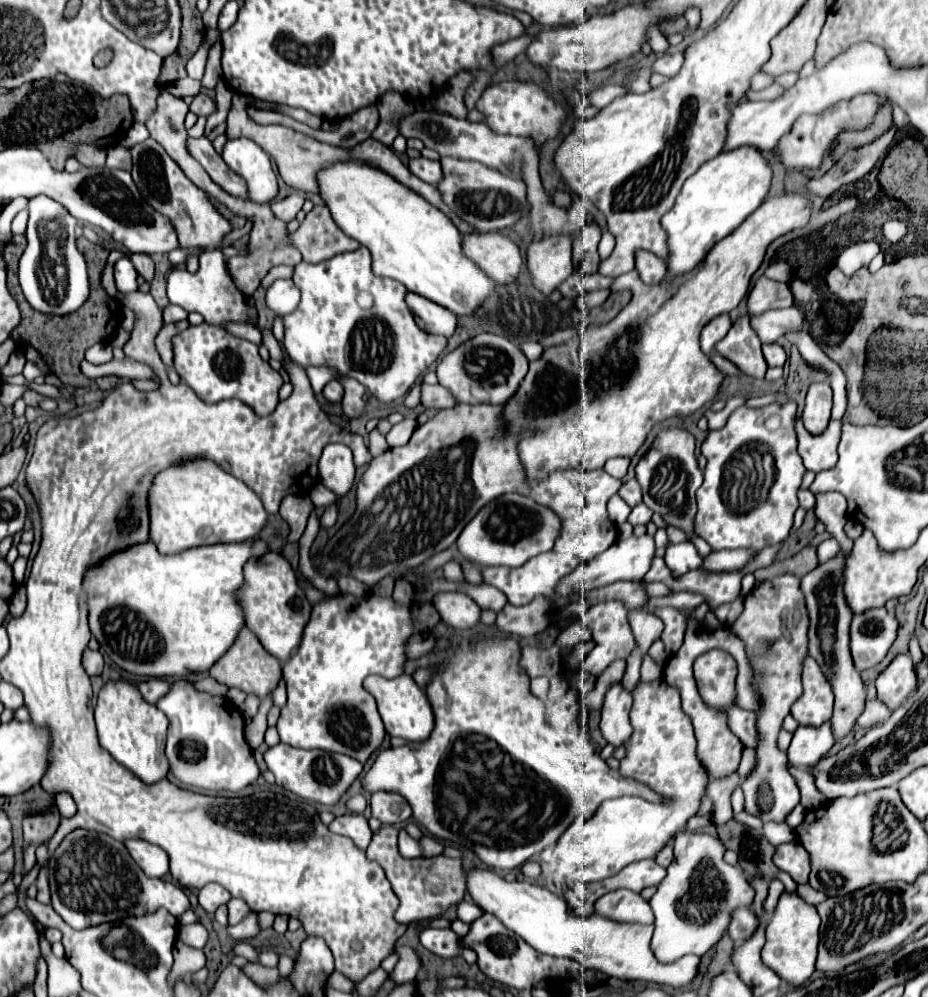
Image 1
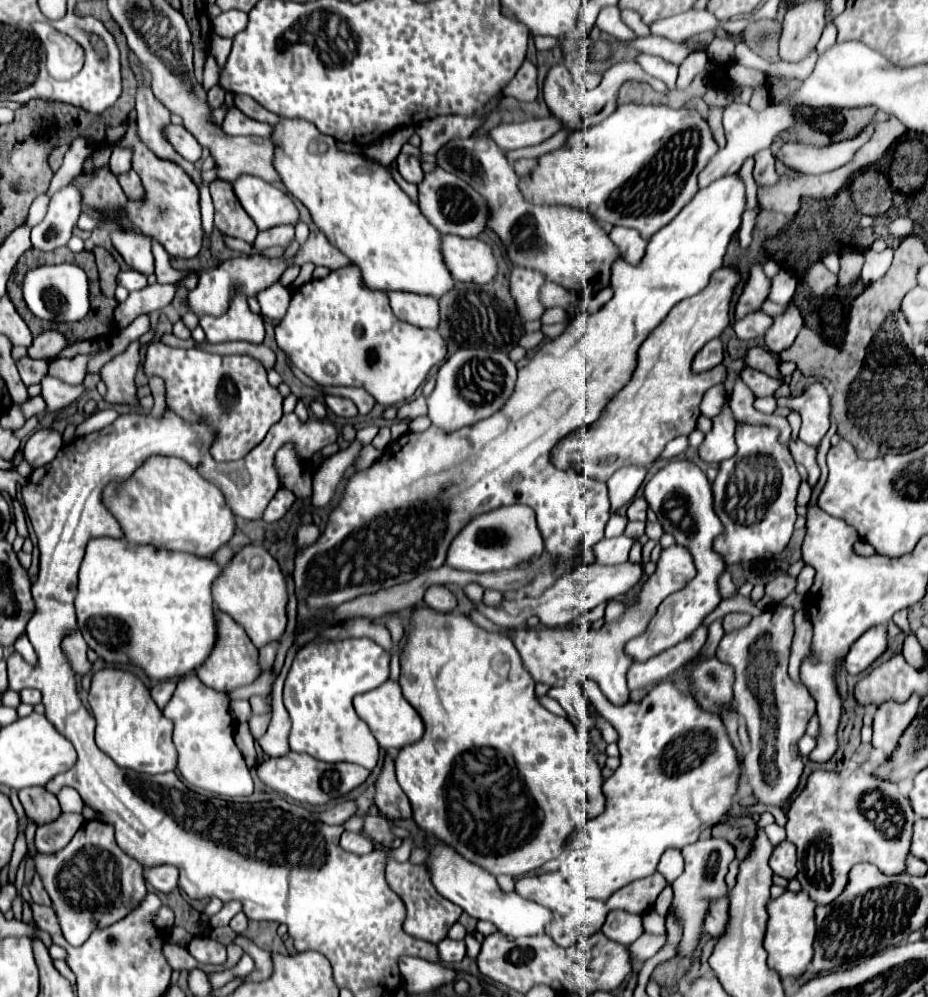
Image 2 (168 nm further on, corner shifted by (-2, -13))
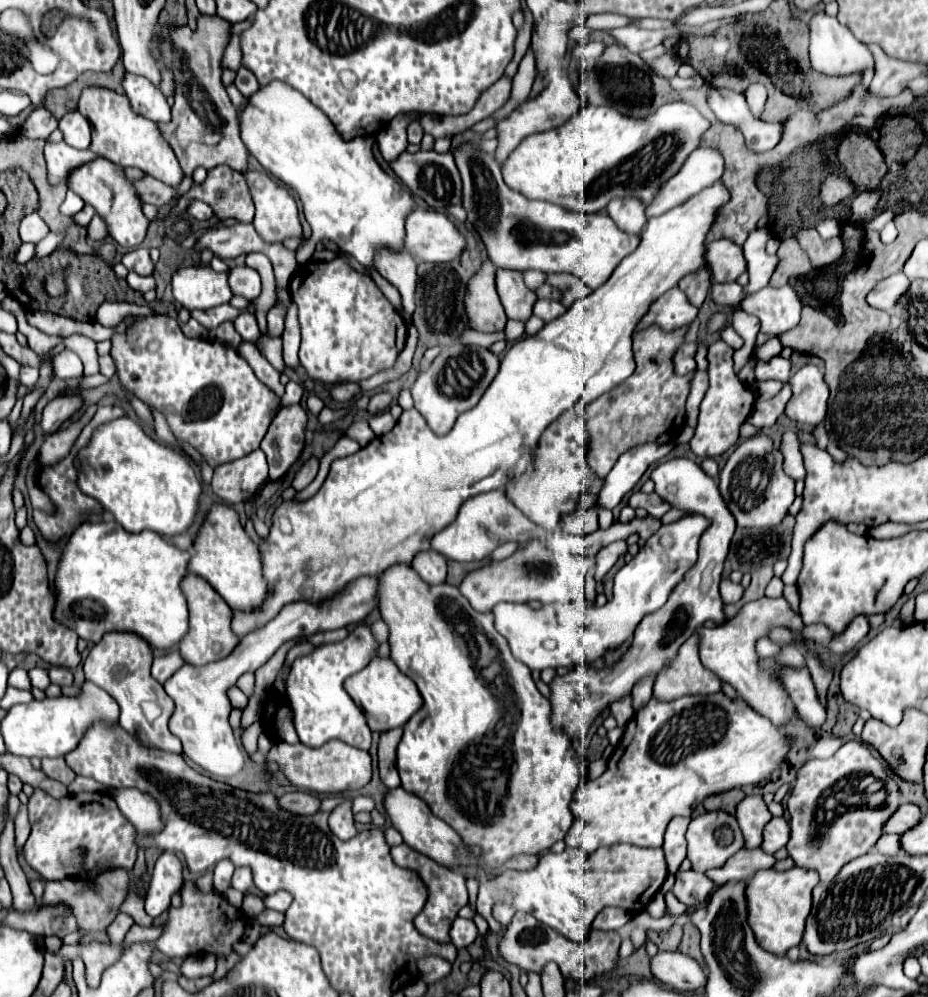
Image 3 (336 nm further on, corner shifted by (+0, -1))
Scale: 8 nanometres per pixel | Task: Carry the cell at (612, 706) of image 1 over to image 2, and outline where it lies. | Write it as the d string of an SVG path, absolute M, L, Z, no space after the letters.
M673 545L669 549L661 551L661 557L657 561L657 569L653 575L647 577L647 581L641 585L641 589L635 593L633 601L627 605L625 613L617 617L613 623L605 623L601 629L591 629L591 627L565 627L565 629L529 629L529 627L519 627L519 629L505 629L499 625L493 625L487 617L477 613L475 609L471 611L471 619L493 633L507 635L515 649L521 655L523 667L529 671L535 683L545 683L549 687L555 685L569 685L569 683L583 683L585 679L593 679L603 695L613 701L615 705L621 705L629 701L629 687L627 687L627 671L635 663L631 655L625 653L627 641L639 637L641 633L647 631L655 609L659 603L669 597L675 591L681 591L693 577L695 577L695 565L693 557L687 547Z

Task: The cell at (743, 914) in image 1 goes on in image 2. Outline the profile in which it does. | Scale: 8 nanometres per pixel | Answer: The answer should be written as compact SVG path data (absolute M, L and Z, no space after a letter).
M725 897L709 901L709 909L707 909L707 915L705 915L705 919L703 919L703 929L705 929L709 935L719 937L719 935L721 935L721 929L725 929L727 911L729 911L729 901L727 901Z

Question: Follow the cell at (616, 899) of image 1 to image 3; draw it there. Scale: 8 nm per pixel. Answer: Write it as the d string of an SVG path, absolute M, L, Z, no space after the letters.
M607 907L607 909L603 909L603 911L595 917L593 929L601 929L601 931L617 931L617 929L621 929L629 919L631 919L631 913L627 913L625 909Z

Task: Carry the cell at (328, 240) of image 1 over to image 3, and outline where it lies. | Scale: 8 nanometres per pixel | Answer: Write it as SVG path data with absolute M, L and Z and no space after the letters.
M211 267L179 269L173 279L173 297L185 309L211 309L229 303L233 293L227 287L227 271L217 273Z

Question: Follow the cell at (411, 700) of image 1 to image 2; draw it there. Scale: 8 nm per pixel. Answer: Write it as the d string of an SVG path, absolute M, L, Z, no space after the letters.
M387 679L377 689L355 695L353 697L353 707L355 707L357 715L369 725L373 737L377 739L379 747L383 747L383 749L401 749L401 747L405 747L409 743L415 743L423 735L423 719L411 707L411 703L403 697L401 687L399 687L397 681Z

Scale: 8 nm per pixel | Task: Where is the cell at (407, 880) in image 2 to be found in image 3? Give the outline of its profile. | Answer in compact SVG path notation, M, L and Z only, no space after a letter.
M405 843L397 845L397 847L391 847L391 859L395 861L395 865L403 867L403 869L411 869L413 873L419 875L419 879L425 883L427 887L427 903L425 907L421 909L421 913L415 917L415 929L429 937L429 939L435 939L435 941L449 941L449 927L453 923L453 919L457 917L457 911L461 907L467 905L467 885L465 885L465 877L445 869L445 867L439 867L435 861L431 861L429 857L423 857L419 853L415 853L411 847L407 847Z

